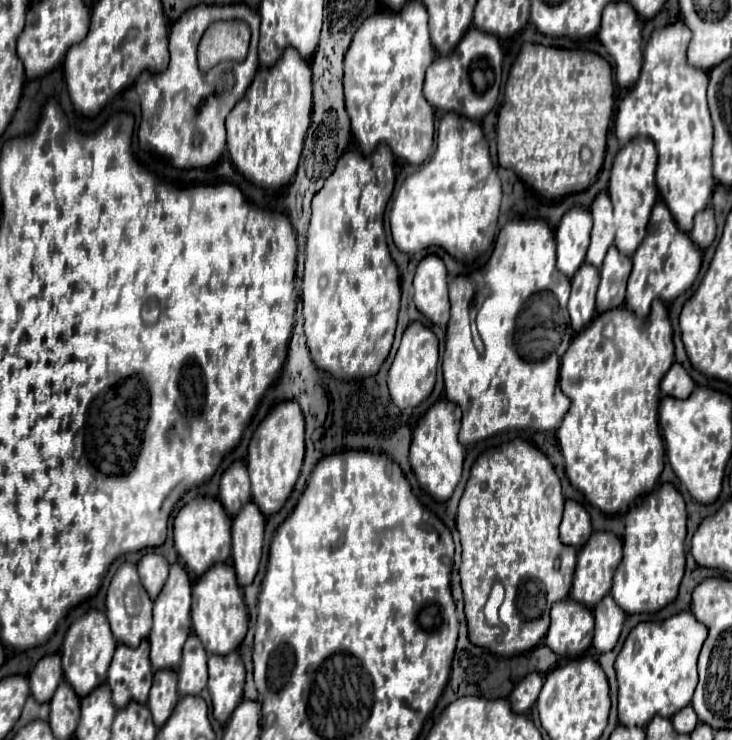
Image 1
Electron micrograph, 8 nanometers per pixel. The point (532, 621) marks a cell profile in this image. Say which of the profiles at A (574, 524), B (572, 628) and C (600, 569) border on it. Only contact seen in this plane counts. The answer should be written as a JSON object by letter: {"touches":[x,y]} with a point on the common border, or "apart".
{"A":{"touches":[559,530]},"B":{"touches":[549,616]},"C":{"touches":[573,572]}}

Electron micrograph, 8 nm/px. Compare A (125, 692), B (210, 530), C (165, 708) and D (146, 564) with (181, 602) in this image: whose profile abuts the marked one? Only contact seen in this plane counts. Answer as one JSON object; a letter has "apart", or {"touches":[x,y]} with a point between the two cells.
{"A":{"touches":[149,654]},"B":{"touches":[186,569]},"C":{"touches":[165,668]},"D":{"touches":[163,584]}}

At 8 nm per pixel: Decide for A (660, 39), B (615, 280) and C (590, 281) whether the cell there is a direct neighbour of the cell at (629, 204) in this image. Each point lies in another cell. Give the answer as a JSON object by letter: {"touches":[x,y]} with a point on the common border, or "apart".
{"A":{"touches":[657,158]},"B":{"touches":[620,250]},"C":"apart"}

